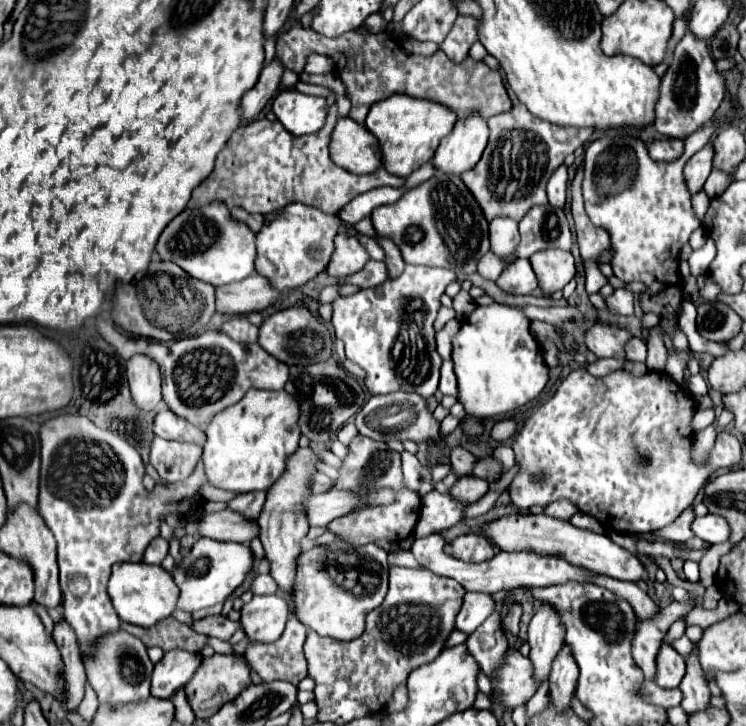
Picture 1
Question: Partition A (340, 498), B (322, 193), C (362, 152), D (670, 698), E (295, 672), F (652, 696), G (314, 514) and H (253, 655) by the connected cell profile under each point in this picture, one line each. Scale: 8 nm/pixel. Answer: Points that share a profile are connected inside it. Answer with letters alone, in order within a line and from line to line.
A G
B
C
D F
E H

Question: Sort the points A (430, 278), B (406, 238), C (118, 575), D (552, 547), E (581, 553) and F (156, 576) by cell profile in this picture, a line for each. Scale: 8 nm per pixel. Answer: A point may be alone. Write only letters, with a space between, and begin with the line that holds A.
A
B
C F
D E

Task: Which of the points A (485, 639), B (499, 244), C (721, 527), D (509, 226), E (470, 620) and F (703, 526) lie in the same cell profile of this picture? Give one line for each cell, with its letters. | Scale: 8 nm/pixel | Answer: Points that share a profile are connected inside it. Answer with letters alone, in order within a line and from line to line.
A
B D
C F
E

